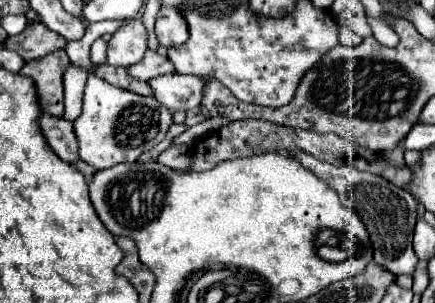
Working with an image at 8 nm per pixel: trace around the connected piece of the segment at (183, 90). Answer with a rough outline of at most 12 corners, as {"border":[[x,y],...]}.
{"border":[[163,74],[149,80],[153,98],[169,112],[197,108],[197,76]]}

